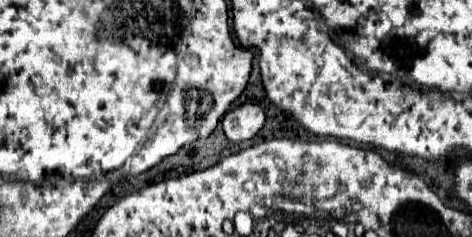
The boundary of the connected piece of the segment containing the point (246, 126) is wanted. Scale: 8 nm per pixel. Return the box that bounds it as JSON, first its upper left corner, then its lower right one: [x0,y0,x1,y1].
[222,104,266,142]

